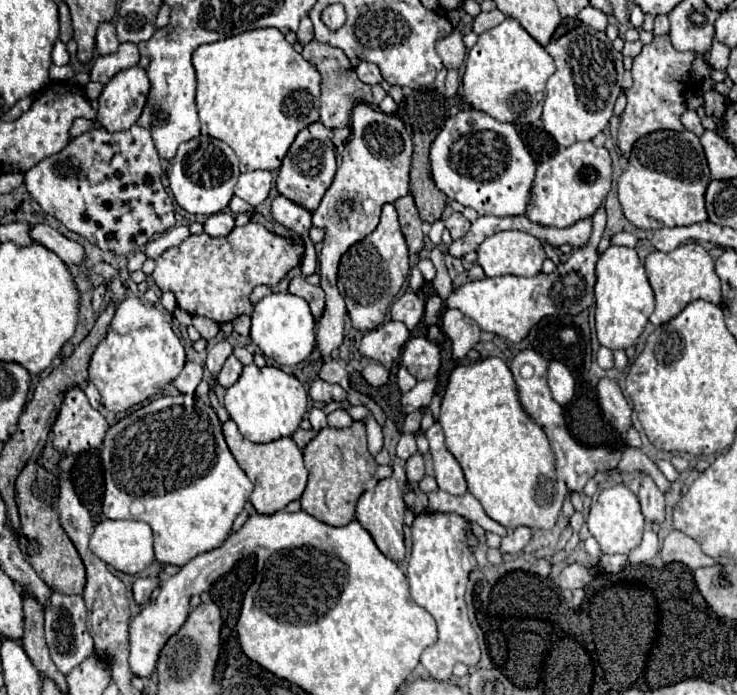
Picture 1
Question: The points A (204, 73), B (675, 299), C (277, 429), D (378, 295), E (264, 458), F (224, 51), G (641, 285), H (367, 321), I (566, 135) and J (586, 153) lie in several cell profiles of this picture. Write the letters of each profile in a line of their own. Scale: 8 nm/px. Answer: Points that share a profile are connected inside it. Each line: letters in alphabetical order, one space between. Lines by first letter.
A F
B
C
D H
E
G
I
J

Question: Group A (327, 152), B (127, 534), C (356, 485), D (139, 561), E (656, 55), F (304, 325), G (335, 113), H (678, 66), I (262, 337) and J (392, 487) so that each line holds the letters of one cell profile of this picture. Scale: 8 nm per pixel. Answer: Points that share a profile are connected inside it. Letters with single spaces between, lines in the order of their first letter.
A
B D
C
E H
F I
G
J

